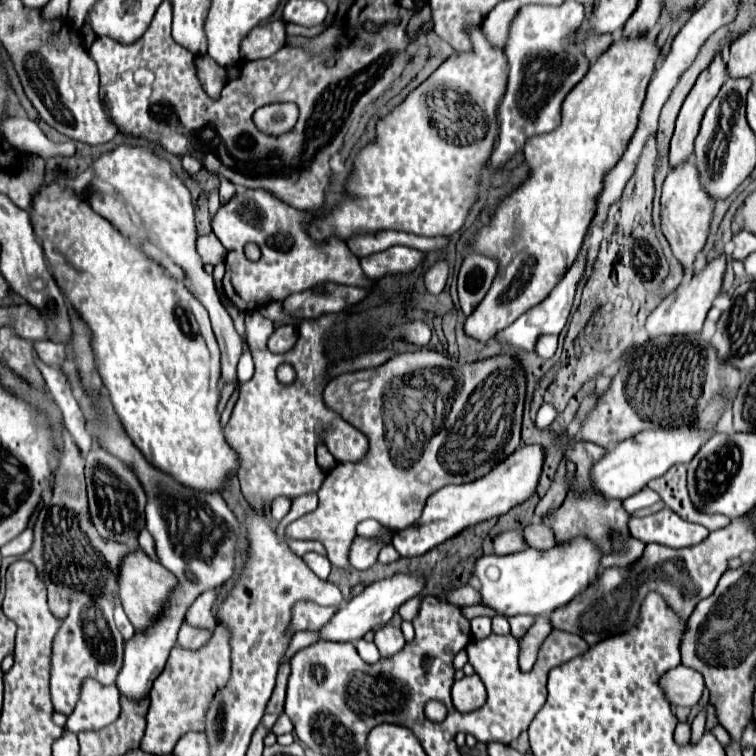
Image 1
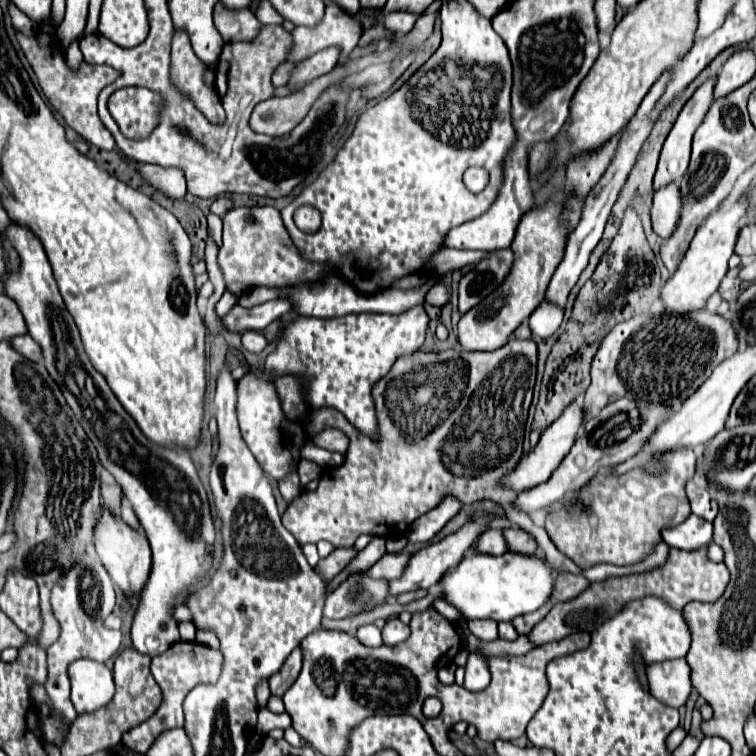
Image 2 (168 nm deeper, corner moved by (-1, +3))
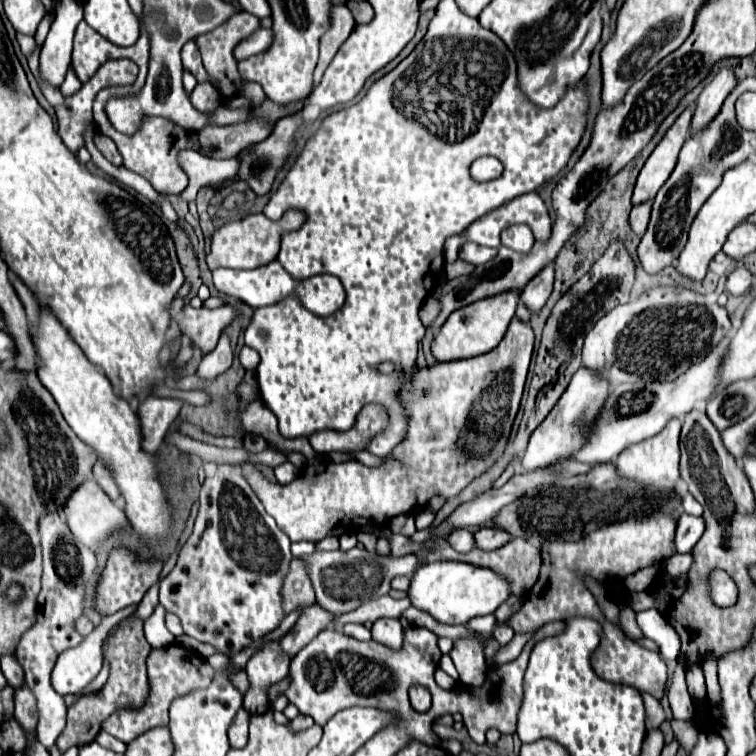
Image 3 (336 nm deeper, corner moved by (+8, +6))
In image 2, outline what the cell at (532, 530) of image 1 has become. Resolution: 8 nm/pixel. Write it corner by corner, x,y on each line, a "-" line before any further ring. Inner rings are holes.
510,527
510,529
504,529
502,533
504,533
508,551
522,553
522,555
532,555
536,551
536,541
526,531
522,531
518,527

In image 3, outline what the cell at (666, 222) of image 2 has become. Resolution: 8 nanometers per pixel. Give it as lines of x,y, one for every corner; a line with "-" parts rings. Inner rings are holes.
651,200
633,206
631,216
629,216
629,224
631,224
633,232
639,234
639,236
643,236
645,230
647,230
647,222
649,222
649,218
651,218

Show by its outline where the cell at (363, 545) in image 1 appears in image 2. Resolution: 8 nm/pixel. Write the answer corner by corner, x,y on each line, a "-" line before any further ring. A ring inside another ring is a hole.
338,547
338,549
334,549
326,559
320,559
320,561
318,561
316,571
318,571
318,575
320,575
324,581
332,581
354,557
356,557
354,547
348,547
348,549

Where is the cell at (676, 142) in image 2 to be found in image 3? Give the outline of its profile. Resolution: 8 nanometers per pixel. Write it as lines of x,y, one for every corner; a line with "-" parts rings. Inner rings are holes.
685,108
681,116
673,122
673,126
665,132
661,142
655,146
655,150
651,152
651,156
647,158
645,166
639,172
633,192
633,204
653,200
659,188
667,182
669,174
677,164
677,154
689,136
691,118
693,118
693,108

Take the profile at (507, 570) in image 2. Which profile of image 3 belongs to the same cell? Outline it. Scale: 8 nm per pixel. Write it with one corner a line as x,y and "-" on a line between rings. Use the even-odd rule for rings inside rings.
439,560
419,566
409,586
411,604
419,610
429,612
443,624
467,624
473,616
493,614
509,596
511,582
503,574
455,560

